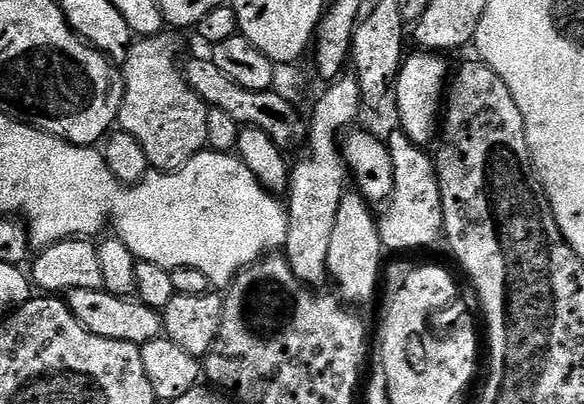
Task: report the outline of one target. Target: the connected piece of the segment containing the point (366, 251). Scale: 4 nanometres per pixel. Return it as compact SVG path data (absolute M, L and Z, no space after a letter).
M356 190L345 191L338 206L338 218L330 237L328 274L340 289L339 295L349 305L364 304L376 292L380 284L380 225L367 200Z

